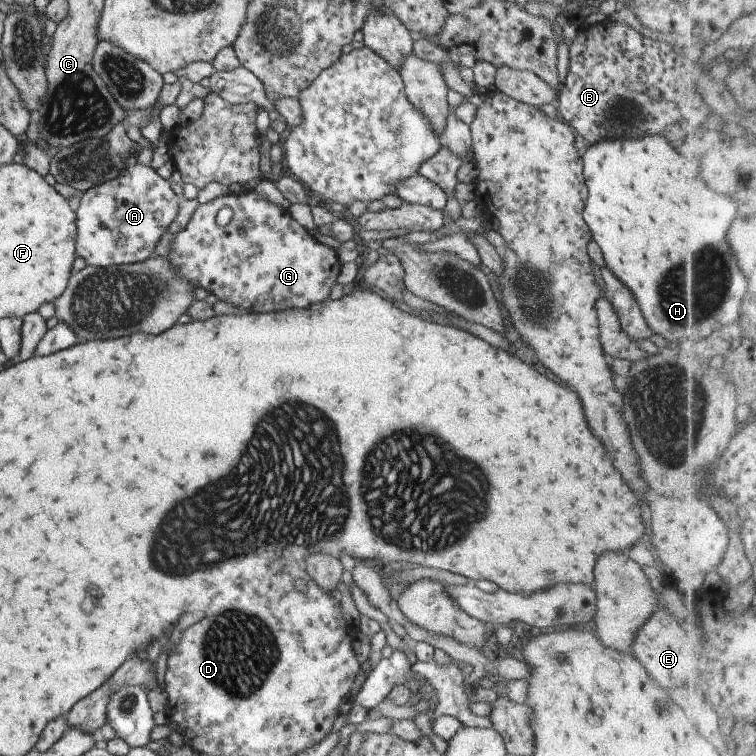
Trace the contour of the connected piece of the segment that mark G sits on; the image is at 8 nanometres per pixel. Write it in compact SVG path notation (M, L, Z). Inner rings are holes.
M255 191L239 194L228 192L198 205L186 228L174 234L166 258L180 279L193 287L204 288L209 294L215 294L218 300L242 311L277 313L278 310L301 309L314 303L323 303L329 298L329 292L337 282L342 265L337 251L318 241L308 231L309 227L297 222L287 209L267 201L266 197ZM224 206L232 210L233 216L228 224L219 226L216 223L216 214Z

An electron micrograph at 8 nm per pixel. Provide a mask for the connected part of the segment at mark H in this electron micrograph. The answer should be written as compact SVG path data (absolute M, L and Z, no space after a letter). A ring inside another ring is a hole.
M656 134L644 138L604 139L586 150L582 162L590 194L584 208L584 222L601 248L606 268L633 292L652 331L686 350L690 346L688 338L711 337L716 330L744 316L744 298L750 290L750 282L742 268L738 268L738 258L728 242L734 216L738 216L738 202L710 188L702 176L698 158L684 158L666 138Z

